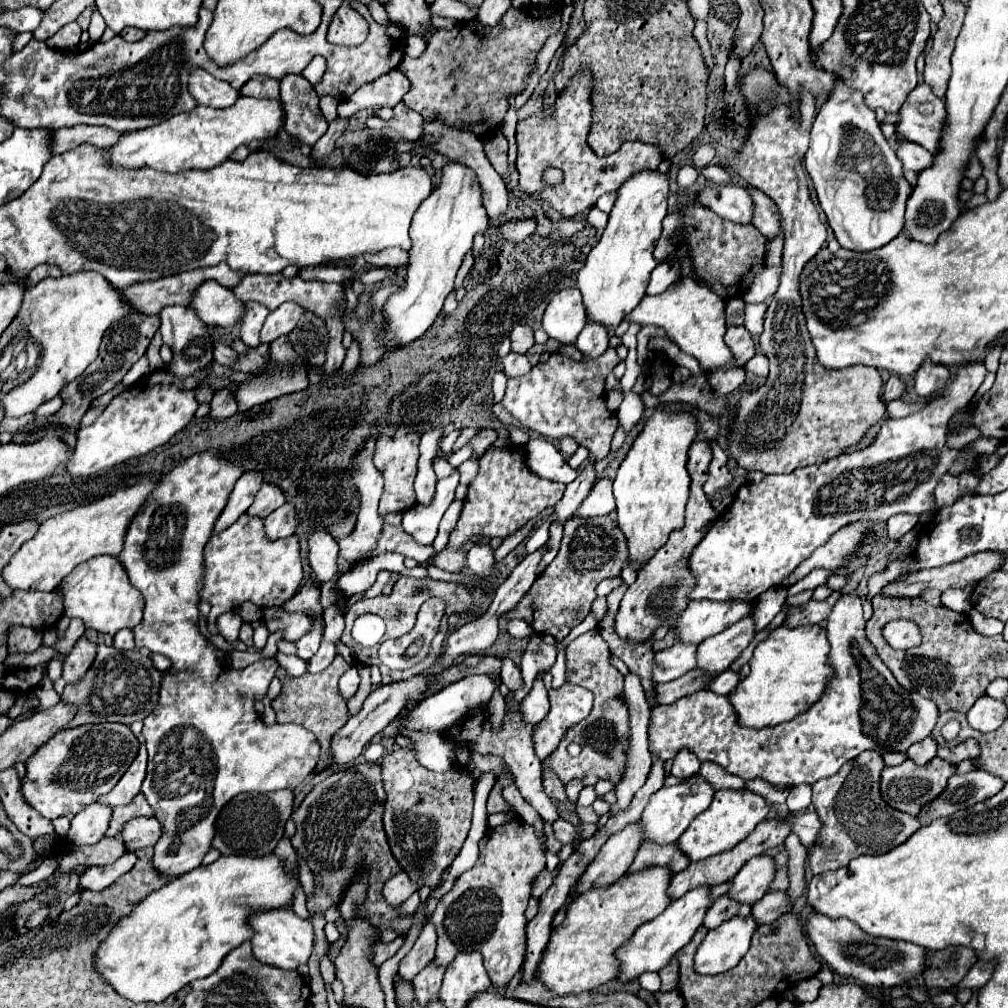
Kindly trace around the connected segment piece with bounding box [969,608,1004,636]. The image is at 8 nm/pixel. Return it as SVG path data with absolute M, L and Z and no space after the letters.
M975 608L969 612L970 622L974 624L974 628L984 634L984 636L994 636L994 634L1000 634L1002 632L1002 622L996 620L996 618L986 618Z

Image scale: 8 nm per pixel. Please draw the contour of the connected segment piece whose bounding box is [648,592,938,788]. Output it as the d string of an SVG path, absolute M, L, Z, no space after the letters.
M856 592L844 594L832 608L828 616L828 642L830 642L830 654L828 662L834 670L832 678L826 684L824 694L820 696L818 702L814 702L806 712L798 714L796 718L776 724L776 726L766 726L760 730L752 728L742 728L736 722L736 714L732 704L728 702L726 696L716 696L710 690L698 690L694 694L688 694L674 704L668 706L656 706L652 710L650 718L650 752L652 756L658 756L662 760L672 760L682 748L688 748L698 756L700 762L710 760L716 762L728 772L750 780L750 778L764 778L768 782L780 782L778 786L798 786L798 784L814 784L820 778L836 774L848 760L856 758L862 750L878 750L878 752L906 752L908 746L912 746L918 740L924 740L930 736L936 718L938 718L938 708L932 700L920 698L920 694L904 690L892 672L880 662L880 656L876 654L876 648L872 642L868 642L866 632L864 632L864 618L862 618L862 600Z

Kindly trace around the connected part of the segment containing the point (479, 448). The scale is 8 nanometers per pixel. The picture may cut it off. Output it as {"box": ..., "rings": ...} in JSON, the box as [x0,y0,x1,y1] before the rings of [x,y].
{"box":[472,428,498,454],"rings":[[[492,428],[482,430],[476,438],[472,438],[472,442],[474,442],[474,454],[484,454],[494,444],[496,438],[498,438],[496,430],[492,430]]]}

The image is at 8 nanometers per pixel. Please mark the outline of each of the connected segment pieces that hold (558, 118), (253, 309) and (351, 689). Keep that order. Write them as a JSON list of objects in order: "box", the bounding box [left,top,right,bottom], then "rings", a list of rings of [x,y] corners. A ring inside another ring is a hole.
[{"box":[516,68,662,218],"rings":[[[580,68],[568,82],[568,86],[556,96],[556,102],[522,122],[516,128],[518,160],[516,168],[520,174],[520,190],[526,194],[540,194],[554,210],[564,218],[574,218],[576,214],[592,208],[596,200],[606,192],[616,192],[626,178],[644,168],[658,168],[662,162],[662,150],[658,144],[644,142],[624,142],[614,154],[598,158],[586,144],[592,122],[592,80],[590,68]],[[556,166],[564,170],[564,182],[554,188],[542,184],[542,170]]]},{"box":[240,302,268,348],"rings":[[[248,302],[246,304],[246,316],[242,318],[242,326],[240,326],[240,338],[246,346],[254,348],[260,344],[258,340],[258,334],[260,334],[260,328],[264,324],[268,316],[268,308],[258,304],[258,302]]]},{"box":[340,664,360,700],"rings":[[[354,664],[344,672],[344,676],[340,676],[340,694],[346,700],[358,690],[358,680],[360,680],[360,676],[358,676],[358,670]]]}]

